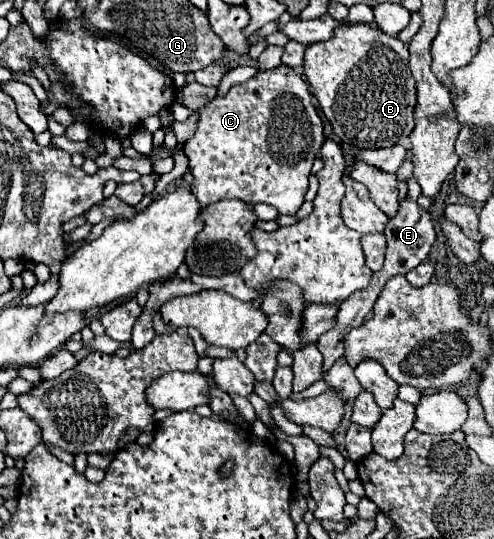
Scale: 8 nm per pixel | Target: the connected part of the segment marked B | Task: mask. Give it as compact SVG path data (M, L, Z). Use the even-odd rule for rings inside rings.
M342 22L328 42L306 46L302 68L324 116L344 144L386 148L412 132L416 88L408 68L408 48L398 38L366 22Z

